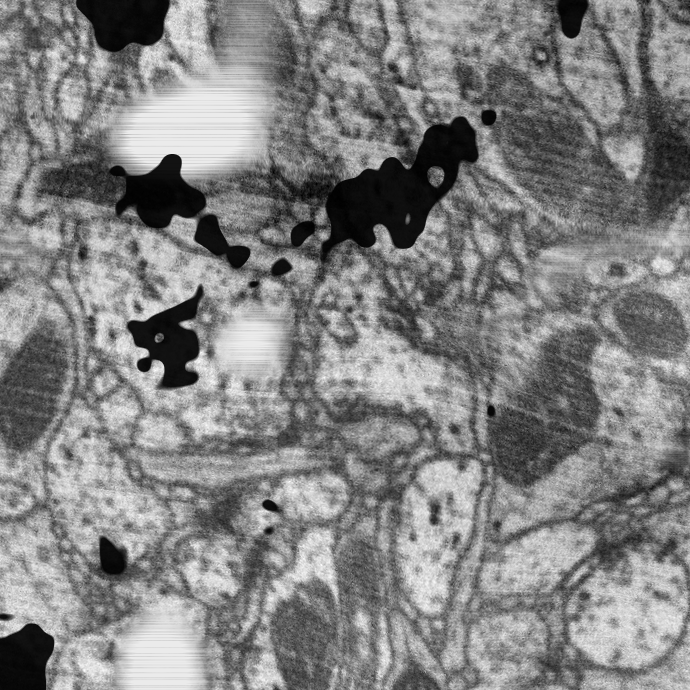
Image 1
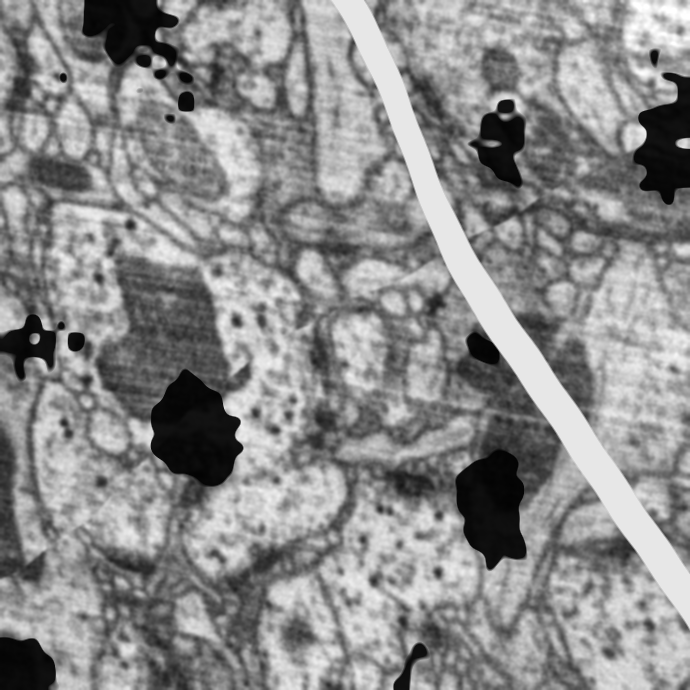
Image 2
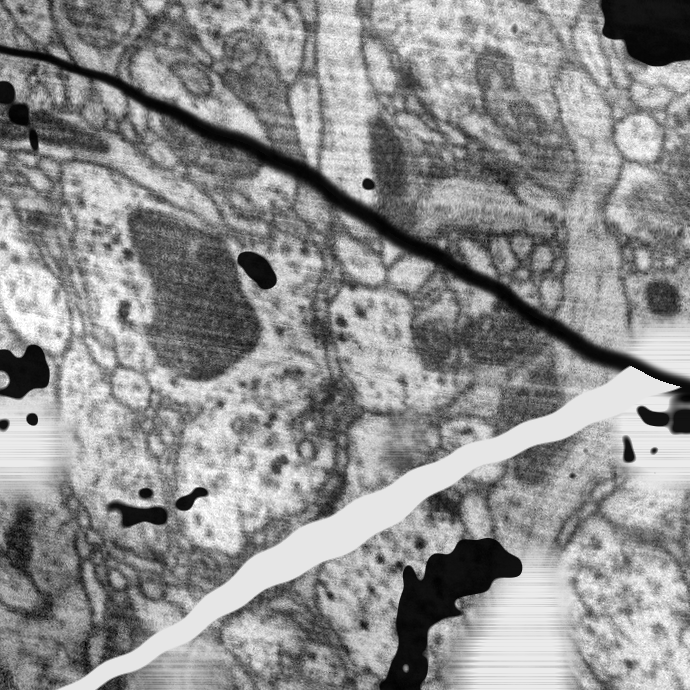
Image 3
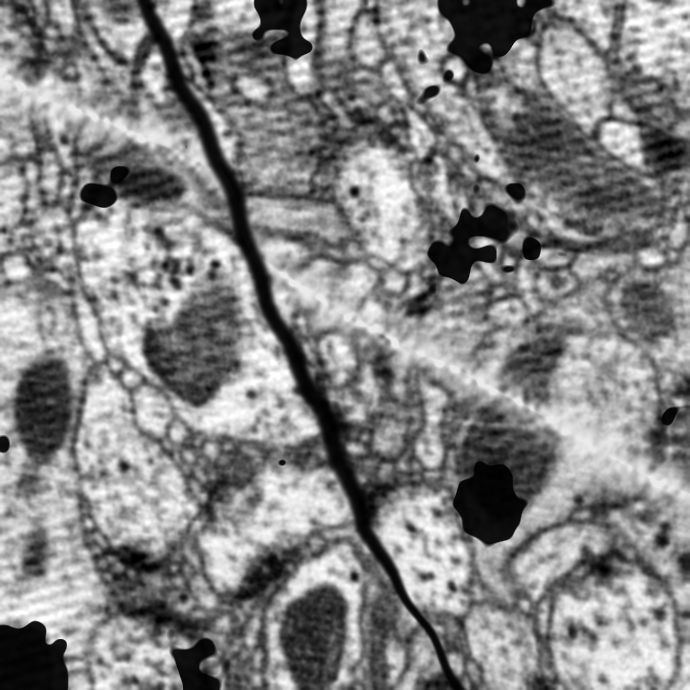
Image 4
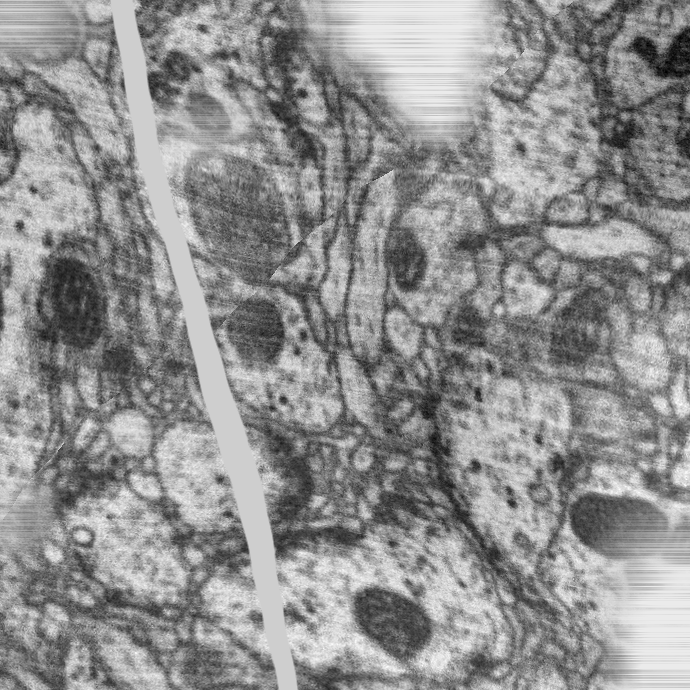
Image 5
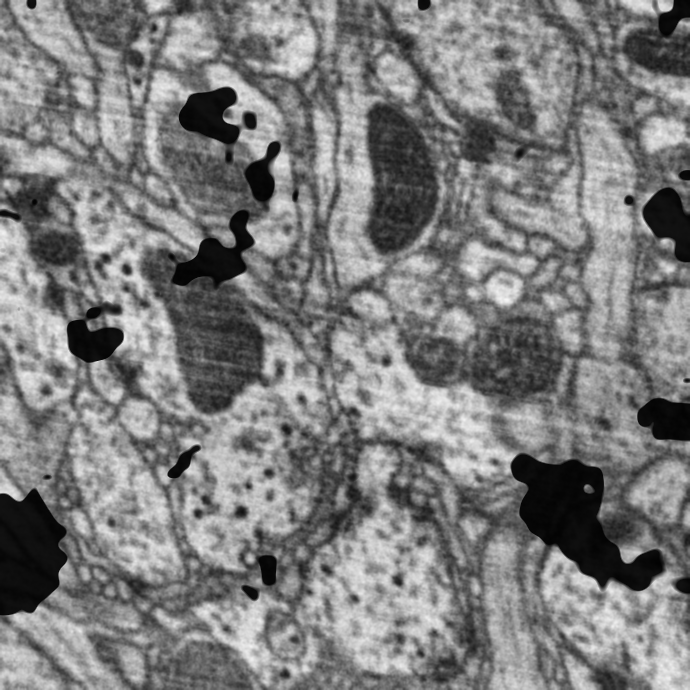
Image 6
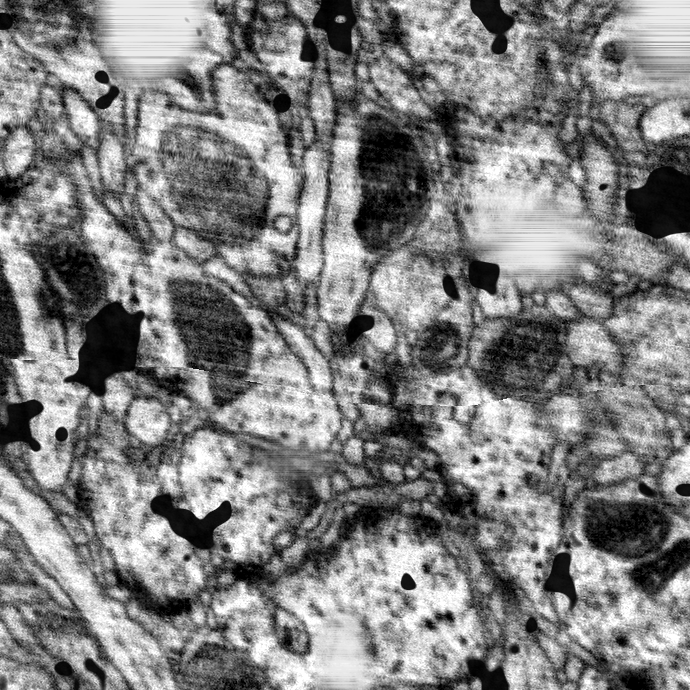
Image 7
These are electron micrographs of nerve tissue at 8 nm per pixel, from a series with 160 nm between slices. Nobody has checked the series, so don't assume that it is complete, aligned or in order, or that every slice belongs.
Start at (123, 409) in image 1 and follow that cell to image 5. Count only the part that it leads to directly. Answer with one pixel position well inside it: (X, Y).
(130, 428)

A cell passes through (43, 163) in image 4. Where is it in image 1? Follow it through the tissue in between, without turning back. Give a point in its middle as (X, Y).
(42, 130)

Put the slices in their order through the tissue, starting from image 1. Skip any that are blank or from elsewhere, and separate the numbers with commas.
1, 4, 2, 3, 6, 7, 5

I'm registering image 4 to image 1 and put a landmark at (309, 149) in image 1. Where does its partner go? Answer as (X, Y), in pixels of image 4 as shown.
(291, 155)

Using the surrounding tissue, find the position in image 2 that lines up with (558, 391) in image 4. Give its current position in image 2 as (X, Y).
(601, 373)

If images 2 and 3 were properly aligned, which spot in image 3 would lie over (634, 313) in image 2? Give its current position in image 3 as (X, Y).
(590, 333)

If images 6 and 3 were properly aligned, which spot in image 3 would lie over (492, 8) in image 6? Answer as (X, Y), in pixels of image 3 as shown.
(481, 3)

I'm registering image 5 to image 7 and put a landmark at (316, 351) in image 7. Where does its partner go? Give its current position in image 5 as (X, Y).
(342, 344)

